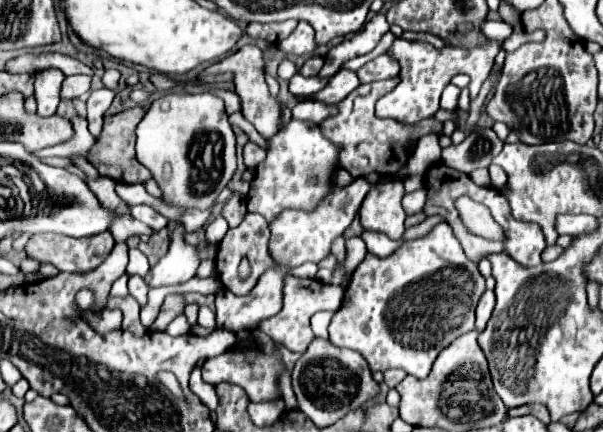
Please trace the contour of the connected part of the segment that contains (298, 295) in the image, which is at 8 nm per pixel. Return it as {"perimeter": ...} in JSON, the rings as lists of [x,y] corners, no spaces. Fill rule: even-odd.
{"perimeter":[[[286,276],[284,278],[284,306],[282,306],[282,310],[276,316],[264,320],[258,328],[264,334],[268,334],[276,344],[282,344],[288,350],[302,354],[302,352],[306,352],[308,344],[314,340],[314,332],[310,328],[310,318],[322,310],[336,312],[338,306],[342,306],[342,294],[344,294],[342,286],[332,286],[332,284],[324,284],[318,280],[302,280],[302,278]]]}

